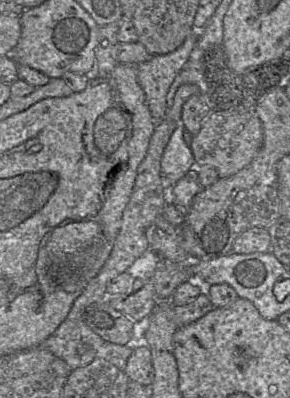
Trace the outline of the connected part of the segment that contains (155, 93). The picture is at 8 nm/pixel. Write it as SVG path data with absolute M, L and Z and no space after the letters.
M193 27L191 33L186 37L185 41L174 51L167 54L152 55L149 60L144 63L135 65L137 68L137 80L145 94L145 100L150 110L150 113L155 121L160 121L166 118L167 107L167 93L174 79L178 75L179 71L188 60L189 55L196 44L197 36L193 33Z

